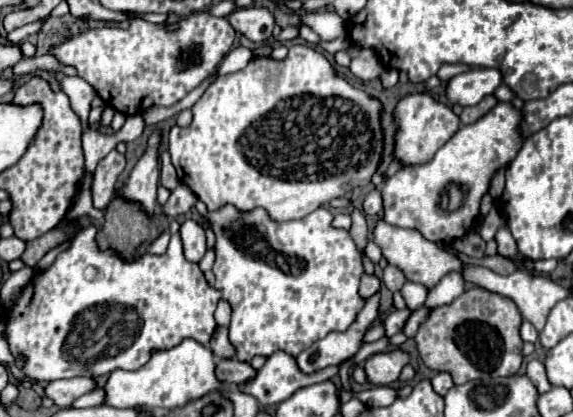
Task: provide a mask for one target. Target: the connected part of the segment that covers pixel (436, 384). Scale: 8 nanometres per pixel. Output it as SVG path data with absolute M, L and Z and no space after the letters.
M437 373L433 379L433 389L439 393L439 395L445 395L451 387L453 387L453 381L451 381L451 375L449 373Z

